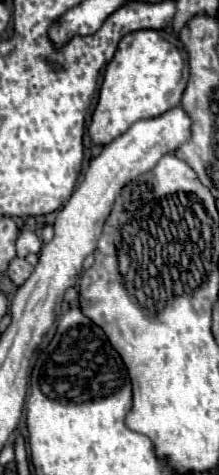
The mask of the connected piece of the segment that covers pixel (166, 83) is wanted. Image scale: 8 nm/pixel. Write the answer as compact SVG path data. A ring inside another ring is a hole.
M141 29L125 35L119 41L115 57L105 69L99 103L89 127L93 143L107 145L115 137L123 135L133 123L147 117L157 117L179 105L185 91L183 65L185 59L171 33L163 29Z

